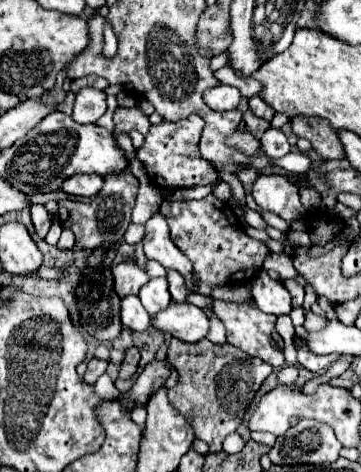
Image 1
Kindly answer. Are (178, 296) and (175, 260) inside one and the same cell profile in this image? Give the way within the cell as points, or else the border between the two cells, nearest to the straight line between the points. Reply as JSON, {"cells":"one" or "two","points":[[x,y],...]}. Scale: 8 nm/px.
{"cells":"two","points":[[167,269],[176,270],[177,272],[179,272],[179,274],[181,274],[181,276],[183,276],[183,278],[185,279],[185,286],[188,293]]}

